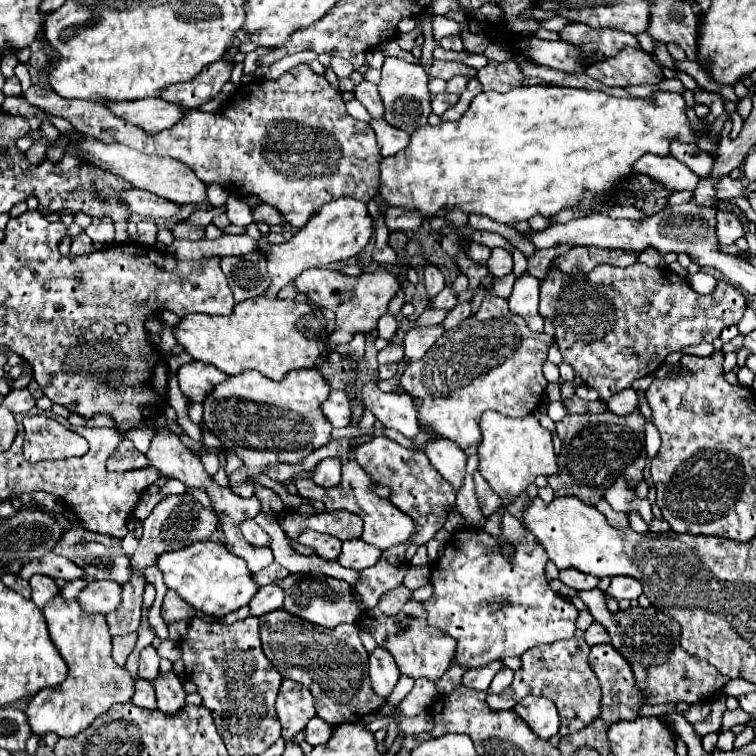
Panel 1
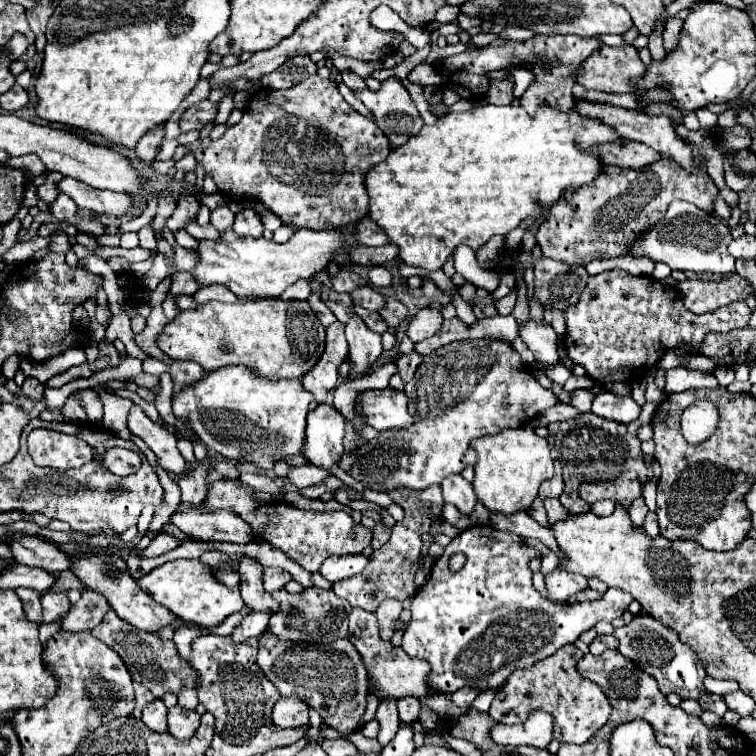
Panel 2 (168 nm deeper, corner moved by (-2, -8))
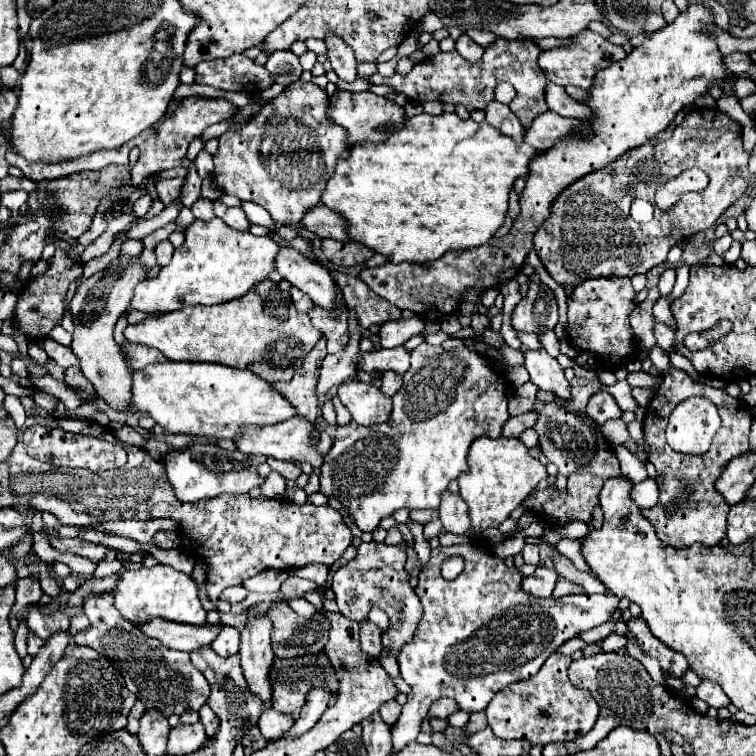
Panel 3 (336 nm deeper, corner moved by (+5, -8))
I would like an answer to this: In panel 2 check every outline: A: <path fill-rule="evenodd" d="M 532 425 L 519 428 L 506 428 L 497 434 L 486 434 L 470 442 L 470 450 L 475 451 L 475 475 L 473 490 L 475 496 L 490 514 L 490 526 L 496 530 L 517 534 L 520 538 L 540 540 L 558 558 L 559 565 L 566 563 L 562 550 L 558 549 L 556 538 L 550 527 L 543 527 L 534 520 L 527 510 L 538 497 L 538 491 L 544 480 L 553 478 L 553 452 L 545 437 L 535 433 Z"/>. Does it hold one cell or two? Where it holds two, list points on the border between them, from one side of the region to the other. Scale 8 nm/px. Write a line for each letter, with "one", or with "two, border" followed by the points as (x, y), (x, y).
A: two, border (526, 511), (520, 510), (509, 514), (491, 513)

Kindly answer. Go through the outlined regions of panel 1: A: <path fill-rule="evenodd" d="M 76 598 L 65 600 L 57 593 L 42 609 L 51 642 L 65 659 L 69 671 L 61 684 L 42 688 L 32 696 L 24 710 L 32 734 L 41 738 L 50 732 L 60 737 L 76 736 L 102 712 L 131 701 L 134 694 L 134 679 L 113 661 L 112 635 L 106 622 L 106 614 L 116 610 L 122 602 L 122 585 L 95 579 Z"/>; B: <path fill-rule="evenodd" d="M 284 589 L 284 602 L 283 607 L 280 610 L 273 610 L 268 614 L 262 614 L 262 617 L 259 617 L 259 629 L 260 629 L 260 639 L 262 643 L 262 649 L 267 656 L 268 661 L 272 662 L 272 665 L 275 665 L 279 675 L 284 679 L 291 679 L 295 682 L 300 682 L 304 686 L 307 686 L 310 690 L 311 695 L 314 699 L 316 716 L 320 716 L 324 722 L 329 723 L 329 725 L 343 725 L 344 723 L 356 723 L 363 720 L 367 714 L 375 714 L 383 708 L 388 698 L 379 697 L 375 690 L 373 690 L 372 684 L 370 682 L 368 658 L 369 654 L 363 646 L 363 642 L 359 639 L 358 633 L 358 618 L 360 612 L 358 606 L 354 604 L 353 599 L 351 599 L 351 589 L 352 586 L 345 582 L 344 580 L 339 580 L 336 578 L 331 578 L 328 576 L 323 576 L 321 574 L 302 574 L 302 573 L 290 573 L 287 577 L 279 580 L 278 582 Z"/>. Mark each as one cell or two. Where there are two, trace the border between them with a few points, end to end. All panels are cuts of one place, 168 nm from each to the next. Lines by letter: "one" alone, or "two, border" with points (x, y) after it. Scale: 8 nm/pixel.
A: two, border (76, 599), (85, 612), (90, 614), (103, 613), (105, 615)
B: two, border (282, 609), (304, 620), (325, 627), (331, 628), (344, 622), (357, 623)

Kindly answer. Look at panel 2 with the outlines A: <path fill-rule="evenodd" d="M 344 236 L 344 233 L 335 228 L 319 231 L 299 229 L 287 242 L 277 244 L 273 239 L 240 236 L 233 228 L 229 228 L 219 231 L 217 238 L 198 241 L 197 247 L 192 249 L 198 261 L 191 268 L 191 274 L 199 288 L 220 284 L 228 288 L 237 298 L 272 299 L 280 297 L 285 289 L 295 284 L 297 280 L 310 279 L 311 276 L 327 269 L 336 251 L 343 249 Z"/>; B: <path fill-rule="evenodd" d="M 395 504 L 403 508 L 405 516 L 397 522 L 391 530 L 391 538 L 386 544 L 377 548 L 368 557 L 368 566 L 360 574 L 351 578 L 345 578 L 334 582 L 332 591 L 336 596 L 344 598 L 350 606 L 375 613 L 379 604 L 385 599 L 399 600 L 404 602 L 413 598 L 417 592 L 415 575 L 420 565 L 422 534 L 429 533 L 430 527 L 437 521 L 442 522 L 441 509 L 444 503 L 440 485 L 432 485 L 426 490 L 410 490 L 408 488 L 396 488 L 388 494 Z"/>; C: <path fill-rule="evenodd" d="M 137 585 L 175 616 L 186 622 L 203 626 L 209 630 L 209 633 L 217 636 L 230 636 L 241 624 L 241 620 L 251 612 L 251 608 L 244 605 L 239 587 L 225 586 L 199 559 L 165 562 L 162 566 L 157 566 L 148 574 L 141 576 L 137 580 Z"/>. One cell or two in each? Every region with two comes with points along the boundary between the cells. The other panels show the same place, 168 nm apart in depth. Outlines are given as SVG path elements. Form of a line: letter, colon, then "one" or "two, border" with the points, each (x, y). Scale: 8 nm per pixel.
A: one
B: one
C: two, border (244, 605), (236, 612), (231, 613), (221, 623), (206, 629)

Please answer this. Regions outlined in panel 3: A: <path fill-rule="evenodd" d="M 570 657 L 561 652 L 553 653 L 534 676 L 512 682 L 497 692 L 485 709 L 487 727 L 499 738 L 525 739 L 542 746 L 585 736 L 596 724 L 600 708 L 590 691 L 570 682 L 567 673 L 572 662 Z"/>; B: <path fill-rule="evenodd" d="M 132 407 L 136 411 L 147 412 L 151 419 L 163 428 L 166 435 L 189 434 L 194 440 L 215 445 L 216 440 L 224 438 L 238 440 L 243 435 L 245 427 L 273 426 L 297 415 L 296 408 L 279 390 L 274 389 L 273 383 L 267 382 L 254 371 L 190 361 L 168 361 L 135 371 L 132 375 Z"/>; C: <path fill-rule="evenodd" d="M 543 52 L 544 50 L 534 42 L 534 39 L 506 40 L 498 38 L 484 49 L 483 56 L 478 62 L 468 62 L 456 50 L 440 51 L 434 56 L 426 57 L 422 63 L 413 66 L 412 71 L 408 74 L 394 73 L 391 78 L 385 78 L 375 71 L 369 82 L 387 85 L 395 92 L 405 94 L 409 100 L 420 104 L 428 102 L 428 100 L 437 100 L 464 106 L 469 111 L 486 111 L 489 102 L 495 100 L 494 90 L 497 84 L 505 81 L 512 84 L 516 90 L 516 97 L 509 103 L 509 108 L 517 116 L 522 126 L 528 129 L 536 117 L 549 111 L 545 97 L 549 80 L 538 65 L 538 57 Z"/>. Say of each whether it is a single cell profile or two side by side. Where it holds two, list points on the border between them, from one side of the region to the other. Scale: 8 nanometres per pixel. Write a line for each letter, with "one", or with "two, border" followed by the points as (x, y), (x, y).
A: one
B: one
C: one

